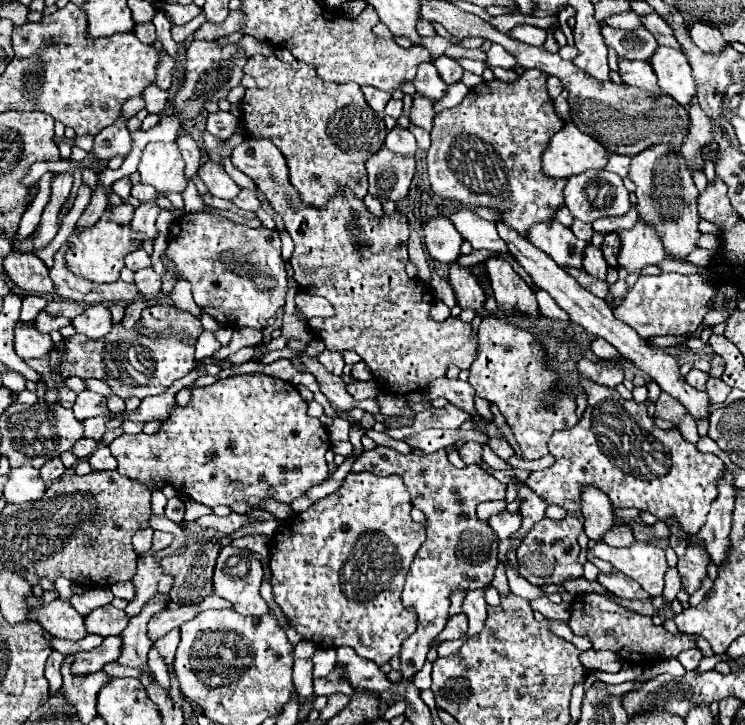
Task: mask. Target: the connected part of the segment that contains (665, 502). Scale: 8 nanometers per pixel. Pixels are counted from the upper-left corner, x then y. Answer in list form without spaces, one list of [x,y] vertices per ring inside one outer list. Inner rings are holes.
[[[580,378],[588,394],[588,408],[576,426],[554,432],[548,440],[554,464],[542,472],[532,472],[526,480],[544,502],[558,504],[566,512],[580,512],[580,492],[584,486],[600,488],[614,508],[648,510],[658,520],[676,518],[686,534],[696,534],[706,522],[710,504],[716,500],[716,482],[724,462],[714,454],[698,452],[676,428],[660,430],[648,416],[646,404],[624,400],[614,388]]]

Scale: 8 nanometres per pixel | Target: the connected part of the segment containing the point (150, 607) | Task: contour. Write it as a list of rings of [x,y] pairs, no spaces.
[[[160,594],[160,598],[148,602],[138,616],[130,618],[128,626],[120,634],[124,646],[122,646],[122,656],[118,658],[118,664],[130,666],[130,668],[148,668],[146,656],[148,656],[148,650],[152,648],[152,642],[148,640],[146,624],[154,614],[164,610],[168,602],[170,602],[170,596]]]

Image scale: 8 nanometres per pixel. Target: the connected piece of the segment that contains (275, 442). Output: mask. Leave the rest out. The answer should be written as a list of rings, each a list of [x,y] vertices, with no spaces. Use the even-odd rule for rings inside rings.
[[[266,374],[232,376],[218,380],[214,386],[192,388],[188,406],[172,410],[170,418],[162,422],[158,434],[124,434],[110,444],[112,456],[118,460],[118,472],[150,486],[152,478],[160,478],[164,484],[172,484],[180,494],[194,498],[196,502],[214,508],[218,504],[230,506],[232,502],[260,504],[262,500],[276,498],[280,502],[292,502],[304,496],[304,492],[328,478],[328,466],[324,460],[330,448],[330,436],[318,418],[306,414],[308,404],[298,394],[296,386]]]

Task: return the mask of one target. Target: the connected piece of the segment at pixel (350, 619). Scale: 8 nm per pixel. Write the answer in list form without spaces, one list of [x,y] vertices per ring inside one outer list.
[[[368,472],[364,474],[348,474],[344,484],[330,496],[314,502],[308,510],[292,514],[286,522],[280,522],[272,540],[270,540],[270,572],[272,572],[272,586],[274,586],[274,602],[282,608],[284,614],[288,614],[292,618],[294,628],[306,638],[312,640],[316,646],[320,648],[338,648],[338,646],[350,646],[356,650],[358,656],[376,662],[378,666],[384,666],[386,662],[392,660],[392,656],[396,656],[400,652],[402,642],[416,632],[416,612],[412,608],[406,608],[400,600],[402,594],[402,586],[404,586],[404,578],[410,570],[410,564],[418,552],[418,548],[424,544],[426,540],[426,528],[418,522],[414,522],[410,518],[410,494],[408,488],[404,486],[404,480],[400,476],[372,476]]]

